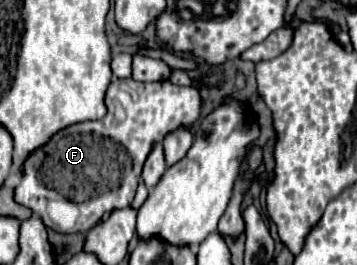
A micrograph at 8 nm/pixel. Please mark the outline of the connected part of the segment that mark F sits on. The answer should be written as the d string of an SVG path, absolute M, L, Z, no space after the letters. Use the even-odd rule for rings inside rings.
M114 78L108 92L106 92L106 106L108 114L98 122L80 122L68 126L52 136L52 140L32 152L30 160L24 166L24 174L20 184L16 186L16 200L30 208L36 216L46 220L46 204L48 200L70 200L80 206L80 220L76 232L88 232L96 226L106 212L120 210L132 204L144 160L152 152L152 148L164 140L166 134L176 132L178 128L190 130L194 122L200 118L202 98L194 86L176 86L170 80L162 82L136 82L134 78L120 80Z

